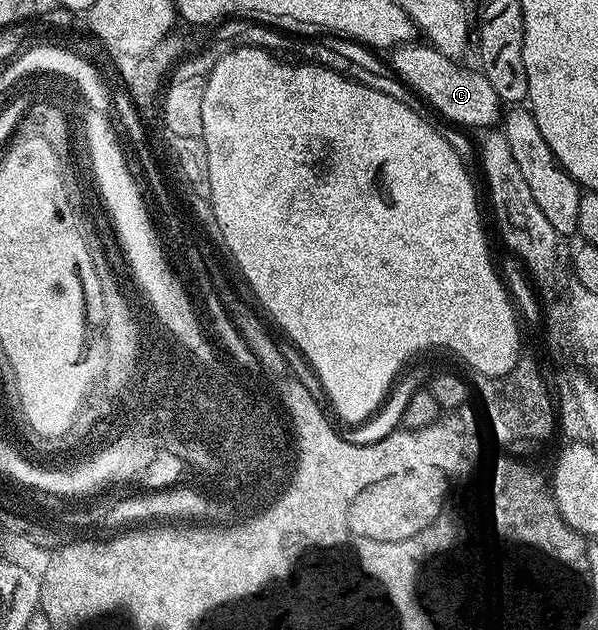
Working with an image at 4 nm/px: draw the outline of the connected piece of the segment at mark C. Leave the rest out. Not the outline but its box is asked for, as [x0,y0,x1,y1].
[390,41,505,129]

